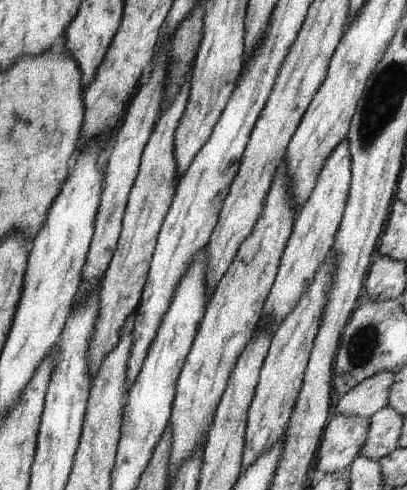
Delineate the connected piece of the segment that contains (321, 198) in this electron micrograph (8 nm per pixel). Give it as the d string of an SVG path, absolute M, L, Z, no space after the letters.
M346 138L326 159L308 202L295 216L294 226L285 246L274 284L264 301L258 328L262 324L267 327L268 331L275 332L314 282L316 273L327 261L328 254L332 251L335 234L338 232L346 206L350 183L351 158L349 142Z

